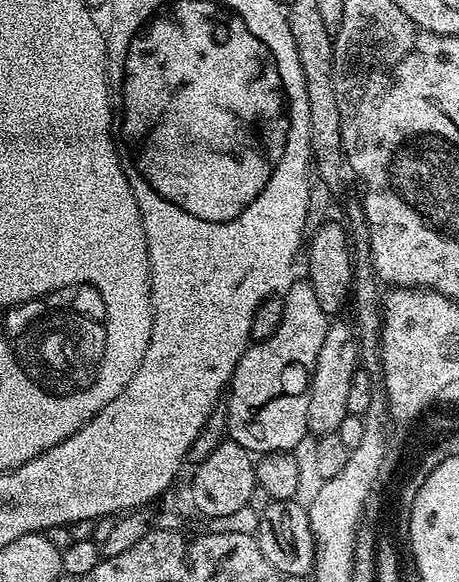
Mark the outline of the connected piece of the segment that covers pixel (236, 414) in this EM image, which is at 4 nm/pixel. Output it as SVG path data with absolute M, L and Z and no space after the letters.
M307 278L294 280L287 285L282 296L284 301L282 326L278 326L278 330L274 330L270 338L249 343L226 389L227 435L253 454L290 452L299 449L298 446L303 442L304 436L309 435L308 386L312 382L312 371L318 362L318 354L322 354L322 342L326 342L330 316L322 310L318 294L314 294L312 281Z

